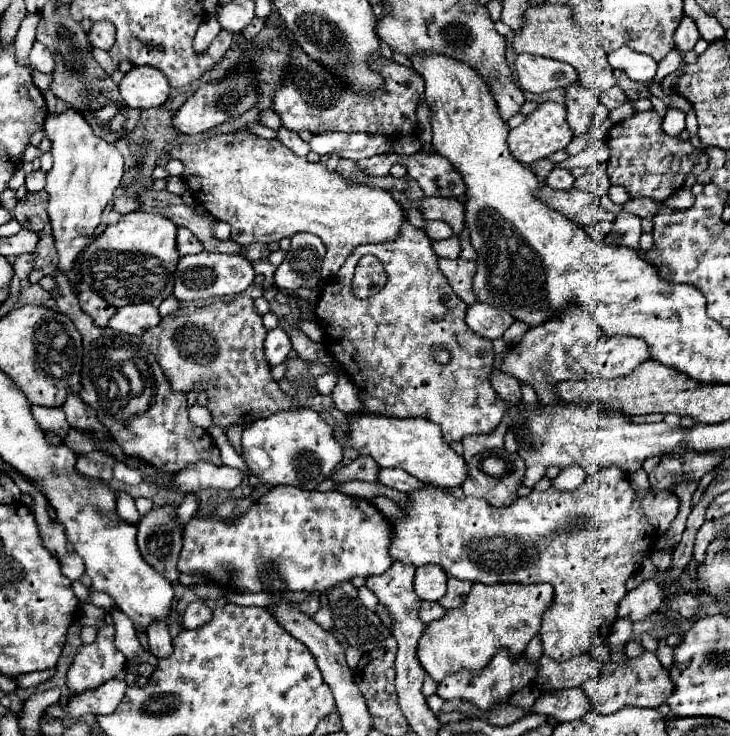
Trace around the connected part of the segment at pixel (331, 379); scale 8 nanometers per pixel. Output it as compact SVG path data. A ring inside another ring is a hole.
M325 373L325 375L317 377L317 391L323 393L323 395L327 395L327 393L333 391L333 387L337 385L337 381L339 381L337 375L333 375L333 373Z

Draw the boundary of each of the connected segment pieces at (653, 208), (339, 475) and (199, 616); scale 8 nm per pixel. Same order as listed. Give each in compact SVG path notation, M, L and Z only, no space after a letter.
M633 197L631 201L627 201L627 203L623 205L623 211L635 213L635 215L639 215L641 219L651 219L651 217L655 217L655 213L659 211L659 205L661 205L661 203L651 201L651 199L647 199L647 197Z
M359 455L353 463L349 463L345 467L339 467L333 473L333 481L335 483L345 483L345 481L353 481L353 479L377 481L377 471L379 471L379 465L375 463L373 457Z
M195 601L189 603L189 607L183 613L183 627L185 629L197 629L201 625L205 625L211 619L211 609L203 603L203 601Z

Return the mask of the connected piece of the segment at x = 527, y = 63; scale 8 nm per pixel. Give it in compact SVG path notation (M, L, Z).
M527 53L517 55L515 73L521 89L535 95L541 95L557 87L567 87L577 81L577 73L571 65Z

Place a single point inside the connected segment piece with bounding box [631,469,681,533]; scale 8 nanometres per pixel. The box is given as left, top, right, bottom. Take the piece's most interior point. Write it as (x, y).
(661, 508)

